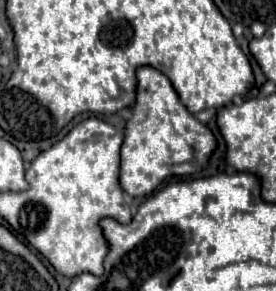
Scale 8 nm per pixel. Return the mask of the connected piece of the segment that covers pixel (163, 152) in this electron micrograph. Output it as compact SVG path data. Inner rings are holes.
M152 66L136 70L136 102L124 126L120 150L120 186L130 196L152 194L168 176L188 176L202 170L216 148L212 132L198 122L178 100L170 80Z

